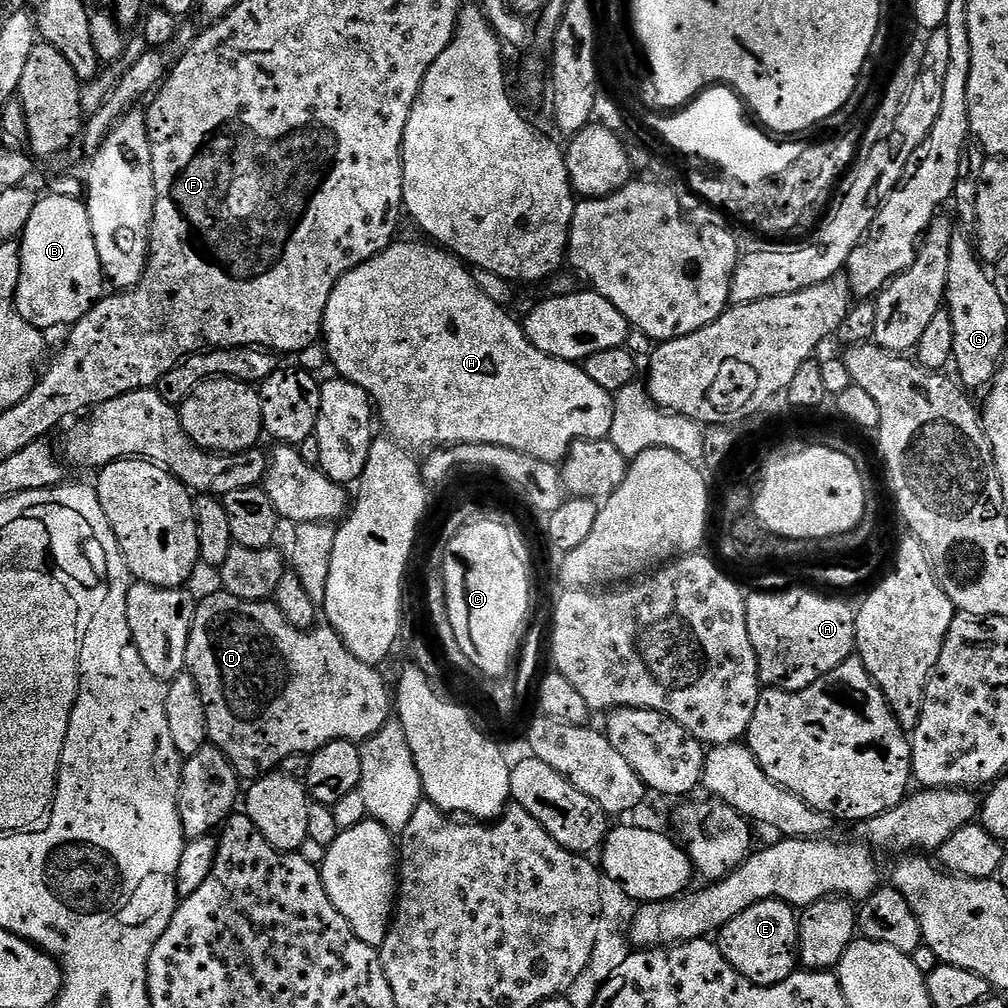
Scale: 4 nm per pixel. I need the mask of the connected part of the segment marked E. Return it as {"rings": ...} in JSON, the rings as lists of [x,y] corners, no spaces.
{"rings":[[[763,900],[761,904],[750,906],[750,910],[742,910],[738,918],[731,920],[718,933],[720,953],[726,962],[730,962],[738,974],[763,988],[782,982],[797,971],[799,942],[797,909],[780,900]]]}

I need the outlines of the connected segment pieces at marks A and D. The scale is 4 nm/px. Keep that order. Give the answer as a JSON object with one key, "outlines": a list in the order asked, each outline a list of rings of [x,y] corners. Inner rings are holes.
{"outlines":[[[[801,592],[780,596],[779,599],[759,594],[752,600],[749,617],[746,619],[746,630],[750,630],[750,642],[754,646],[761,685],[781,688],[783,692],[797,692],[842,666],[842,662],[853,655],[856,646],[857,609],[853,605],[851,608],[850,604],[847,599],[842,602],[825,601]]],[[[217,590],[213,596],[201,599],[196,605],[196,614],[192,618],[192,629],[186,646],[186,672],[194,678],[198,690],[202,694],[202,702],[206,706],[206,722],[208,723],[208,738],[216,745],[222,754],[232,763],[232,768],[237,776],[248,782],[255,782],[262,776],[275,773],[280,763],[291,756],[302,756],[318,751],[335,740],[350,740],[363,742],[378,734],[390,723],[390,717],[394,712],[394,696],[390,691],[390,684],[379,676],[377,669],[371,664],[362,662],[350,654],[350,650],[342,642],[342,638],[335,630],[327,626],[317,626],[311,630],[301,630],[290,626],[286,618],[277,610],[275,603],[257,602],[255,600],[243,600],[234,598],[226,591]]]]}

